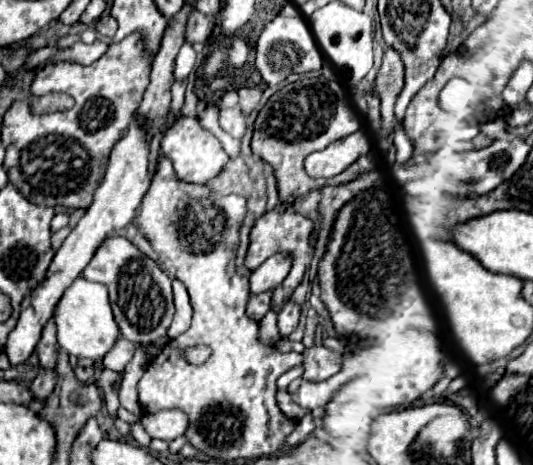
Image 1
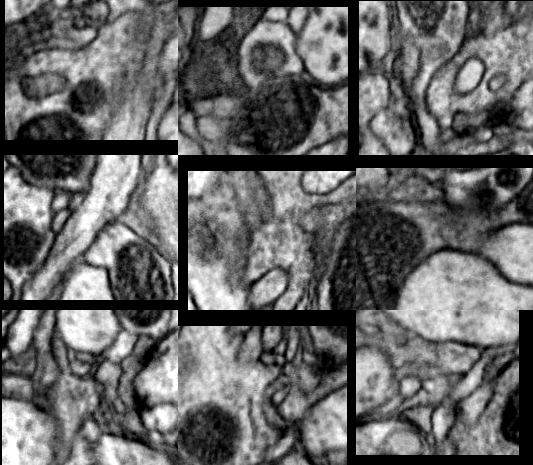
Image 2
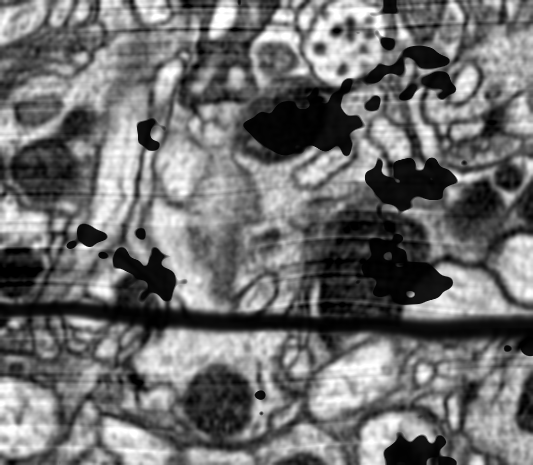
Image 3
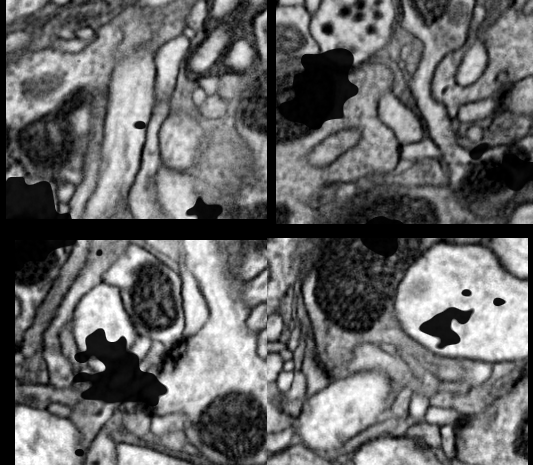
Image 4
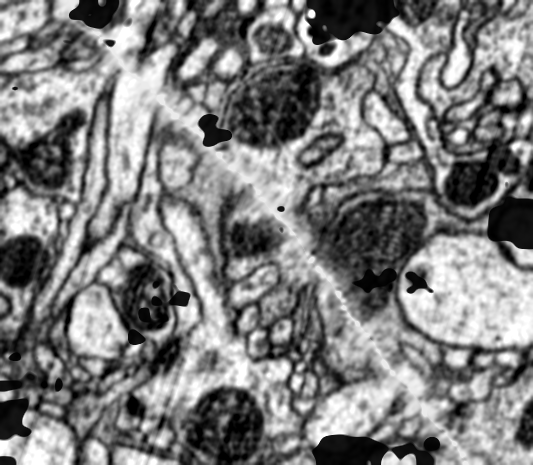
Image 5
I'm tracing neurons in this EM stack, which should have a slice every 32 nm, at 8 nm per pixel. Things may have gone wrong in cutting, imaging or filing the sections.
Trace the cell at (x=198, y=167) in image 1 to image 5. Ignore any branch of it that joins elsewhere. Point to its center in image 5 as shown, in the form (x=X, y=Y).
(x=177, y=161)

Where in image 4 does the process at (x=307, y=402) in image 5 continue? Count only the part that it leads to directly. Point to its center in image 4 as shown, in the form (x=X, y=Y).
(x=294, y=408)

